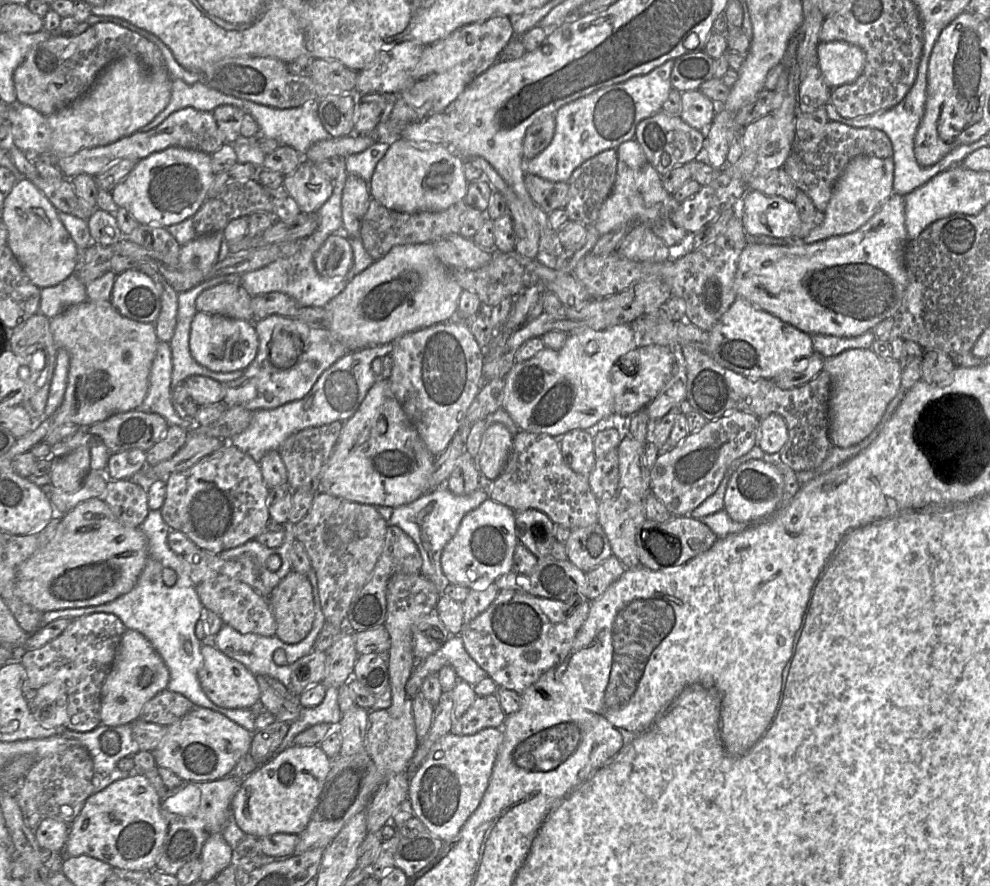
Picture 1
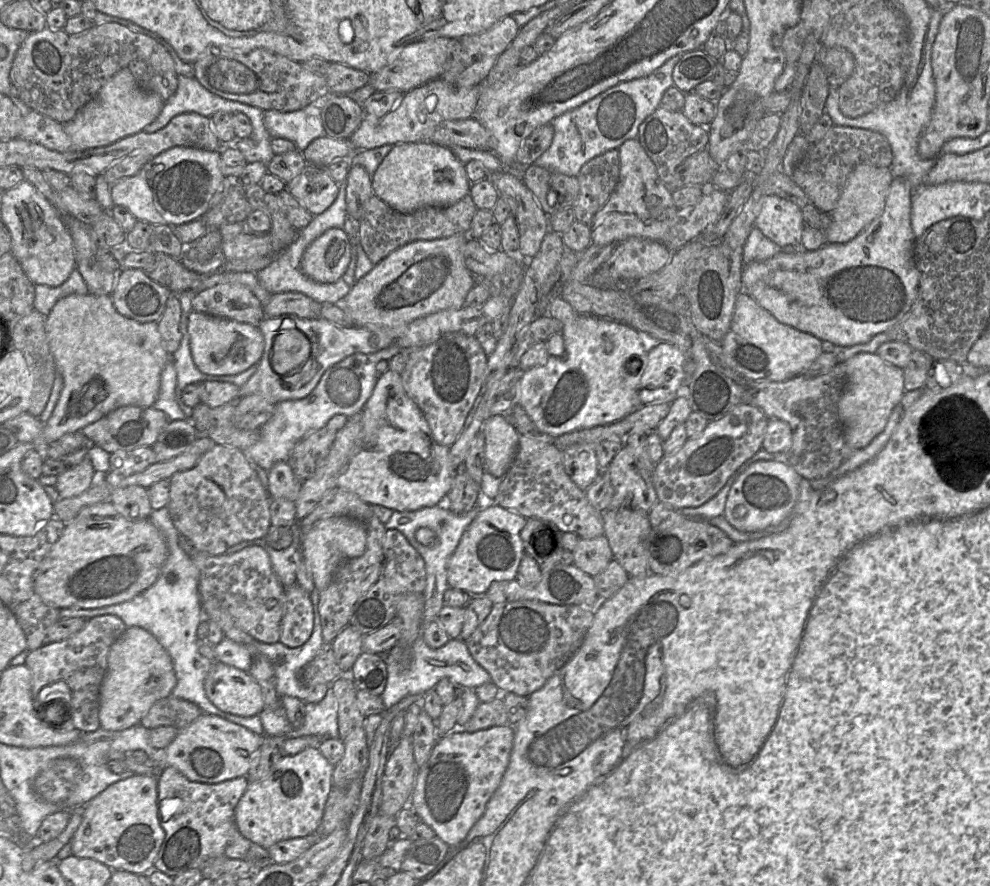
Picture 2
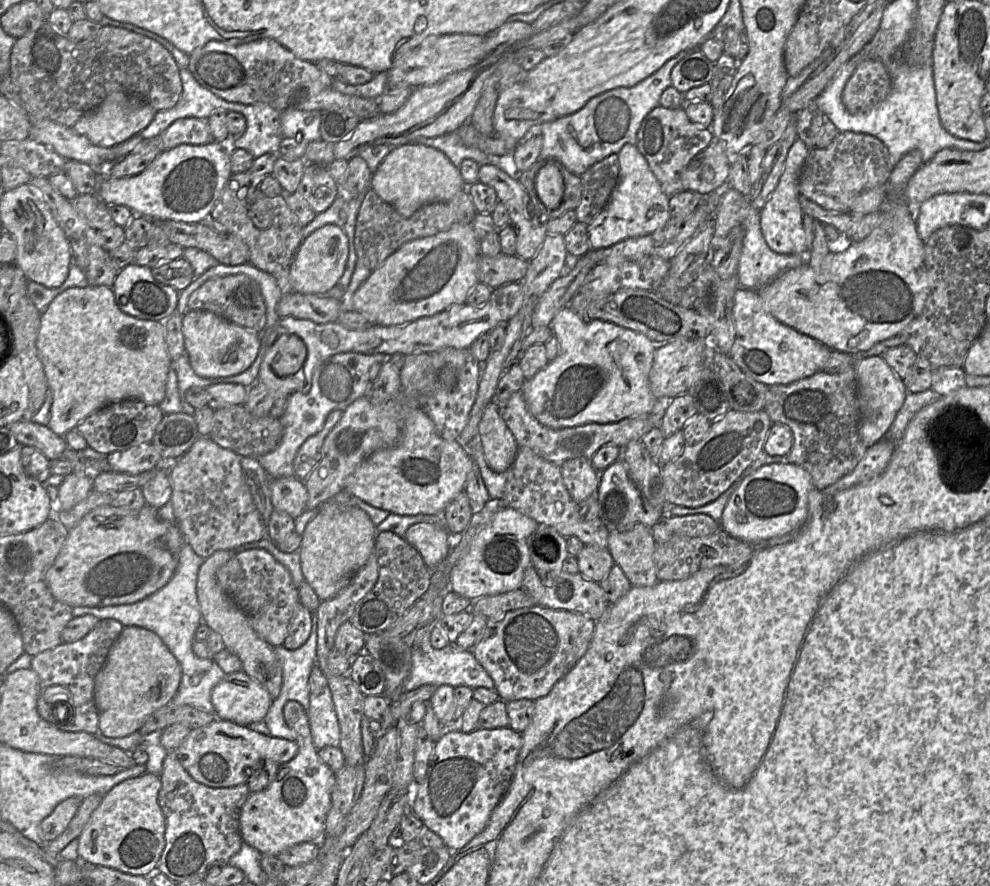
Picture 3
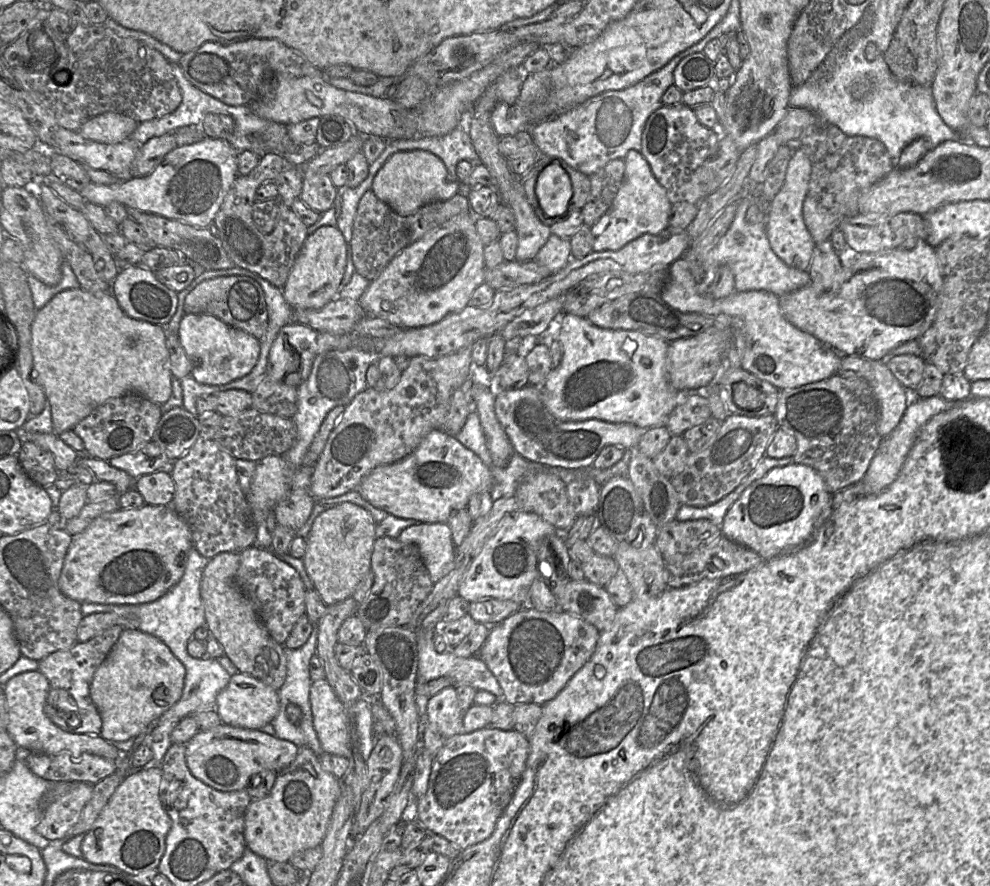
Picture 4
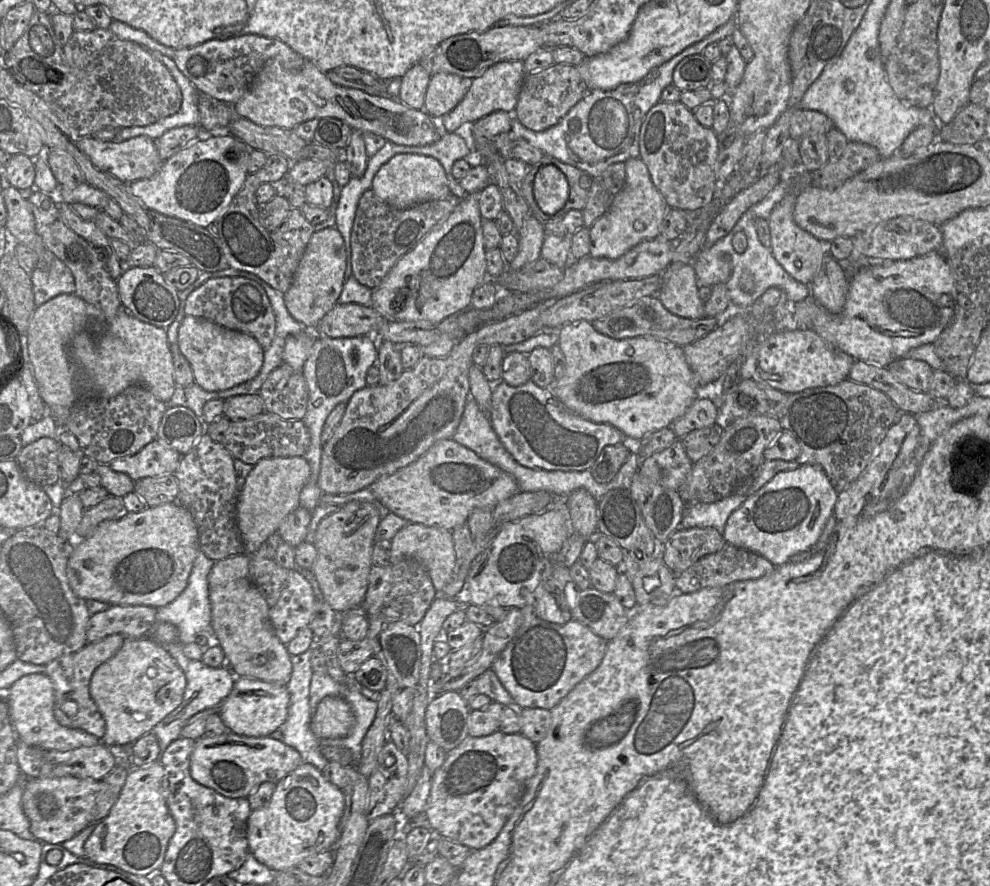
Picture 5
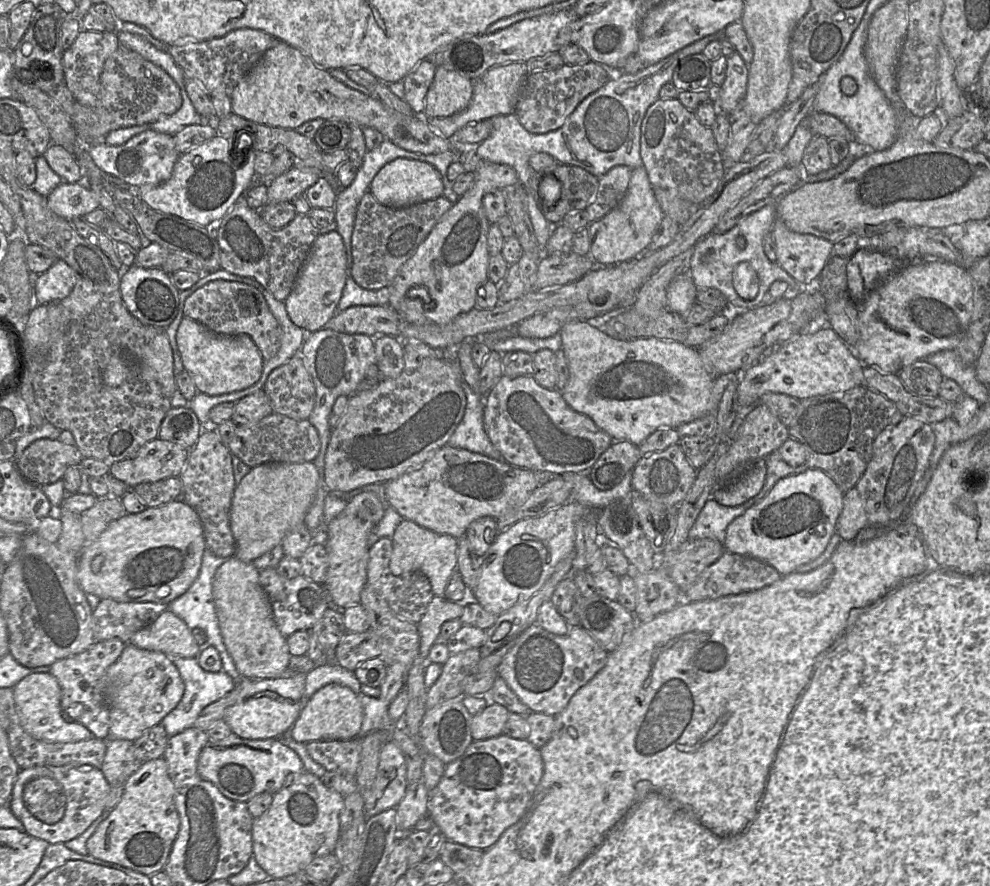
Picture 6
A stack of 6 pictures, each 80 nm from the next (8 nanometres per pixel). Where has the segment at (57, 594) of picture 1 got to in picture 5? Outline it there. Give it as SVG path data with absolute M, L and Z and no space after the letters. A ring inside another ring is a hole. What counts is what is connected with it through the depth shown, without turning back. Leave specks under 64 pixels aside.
M177 502L146 507L141 512L125 512L117 519L105 520L89 536L77 539L67 565L68 582L73 592L85 601L159 608L186 588L199 551L197 526L188 509Z

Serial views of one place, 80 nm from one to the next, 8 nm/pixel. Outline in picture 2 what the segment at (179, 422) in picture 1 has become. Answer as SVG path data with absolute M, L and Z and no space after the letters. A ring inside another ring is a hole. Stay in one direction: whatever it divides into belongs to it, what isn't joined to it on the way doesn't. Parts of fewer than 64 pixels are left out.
M172 358L166 363L162 373L158 398L153 408L163 411L169 420L187 419L185 413L179 407L175 390L177 385L176 370Z

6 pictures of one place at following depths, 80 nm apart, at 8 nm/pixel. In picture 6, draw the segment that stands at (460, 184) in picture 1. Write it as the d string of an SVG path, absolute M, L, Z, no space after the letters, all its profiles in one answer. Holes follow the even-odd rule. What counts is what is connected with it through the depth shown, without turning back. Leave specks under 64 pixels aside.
M397 158L379 170L370 184L369 191L379 203L392 208L403 208L442 196L444 184L441 174L431 164Z

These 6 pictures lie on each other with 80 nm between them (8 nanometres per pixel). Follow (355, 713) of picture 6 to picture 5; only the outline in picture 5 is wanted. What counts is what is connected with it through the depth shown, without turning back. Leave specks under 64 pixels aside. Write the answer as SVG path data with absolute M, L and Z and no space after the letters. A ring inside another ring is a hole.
M326 696L312 713L310 728L319 740L347 736L355 723L351 706L341 697Z

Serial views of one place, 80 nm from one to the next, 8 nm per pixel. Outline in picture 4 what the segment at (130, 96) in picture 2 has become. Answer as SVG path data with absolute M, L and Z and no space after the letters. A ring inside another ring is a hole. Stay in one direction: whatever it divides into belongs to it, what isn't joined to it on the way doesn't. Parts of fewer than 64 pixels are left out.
M105 112L86 121L78 133L98 143L115 144L127 141L138 124L136 120L128 116Z

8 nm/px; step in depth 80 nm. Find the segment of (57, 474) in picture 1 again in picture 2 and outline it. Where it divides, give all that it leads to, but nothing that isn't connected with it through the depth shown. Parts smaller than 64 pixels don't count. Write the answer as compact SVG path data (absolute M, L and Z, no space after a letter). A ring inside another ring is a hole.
M86 456L81 463L68 467L62 474L57 476L56 489L59 498L72 498L79 496L90 488L97 479L104 477L107 473L97 473L91 460Z

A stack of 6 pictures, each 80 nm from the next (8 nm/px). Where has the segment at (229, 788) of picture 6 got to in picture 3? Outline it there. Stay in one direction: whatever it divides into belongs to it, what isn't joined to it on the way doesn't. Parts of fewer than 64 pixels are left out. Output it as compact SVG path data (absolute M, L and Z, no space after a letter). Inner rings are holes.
M216 718L206 726L192 729L181 745L175 750L175 753L183 768L196 782L212 788L227 788L247 784L253 766L262 759L273 760L279 765L289 762L297 755L298 745L296 741L264 735L250 729L248 726Z

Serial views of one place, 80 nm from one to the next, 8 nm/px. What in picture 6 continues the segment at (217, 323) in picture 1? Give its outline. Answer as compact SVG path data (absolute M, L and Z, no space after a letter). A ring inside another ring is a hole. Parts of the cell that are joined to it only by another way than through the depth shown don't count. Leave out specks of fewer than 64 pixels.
M184 317L176 333L176 342L184 369L190 374L198 392L215 396L240 391L254 385L262 375L263 358L246 334L216 334L195 320Z

